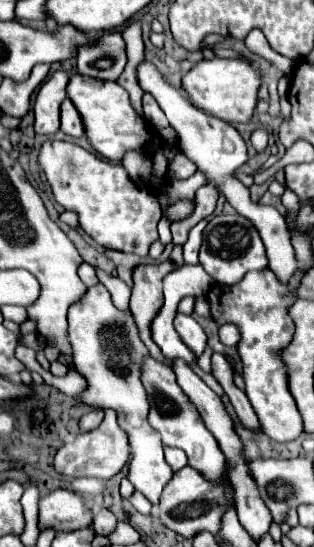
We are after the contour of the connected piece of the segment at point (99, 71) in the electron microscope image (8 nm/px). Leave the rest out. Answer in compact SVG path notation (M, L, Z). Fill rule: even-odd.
M105 32L99 44L79 48L77 70L99 80L117 80L127 64L125 40L121 32Z

